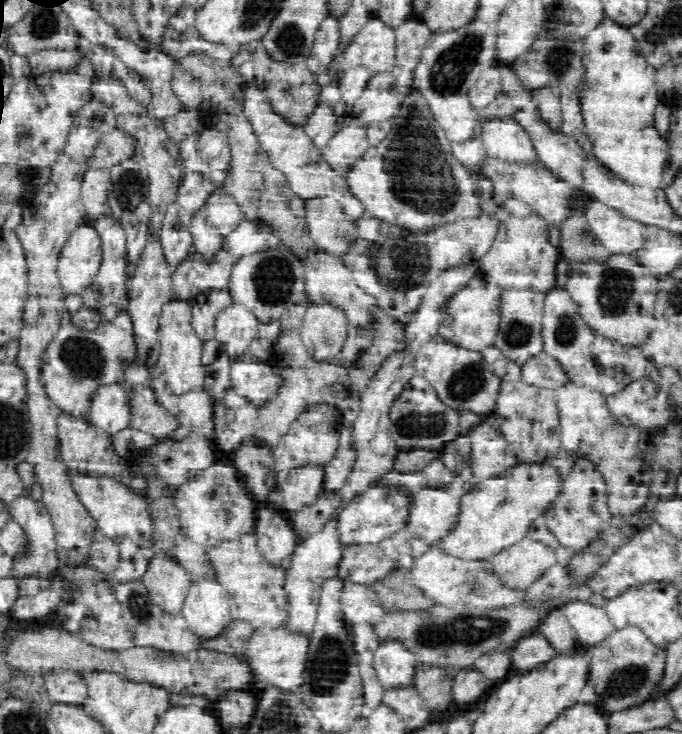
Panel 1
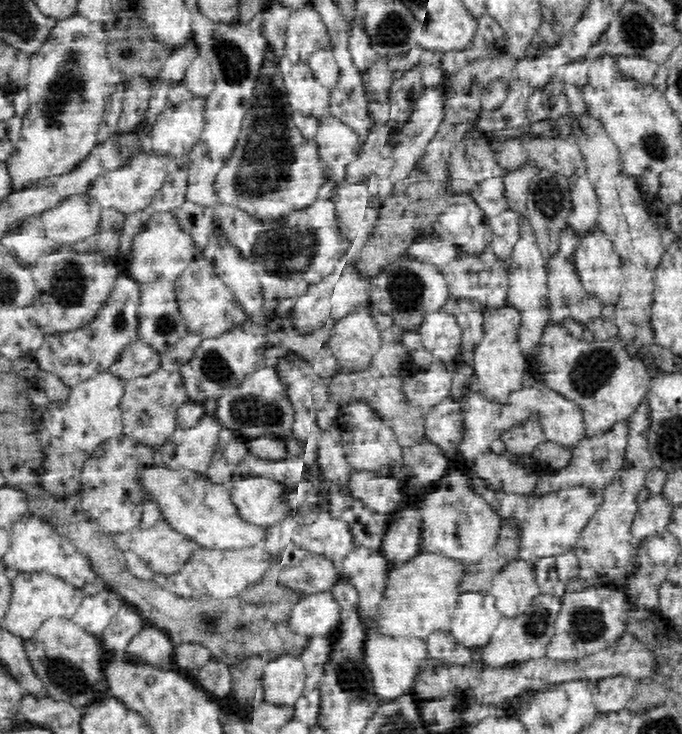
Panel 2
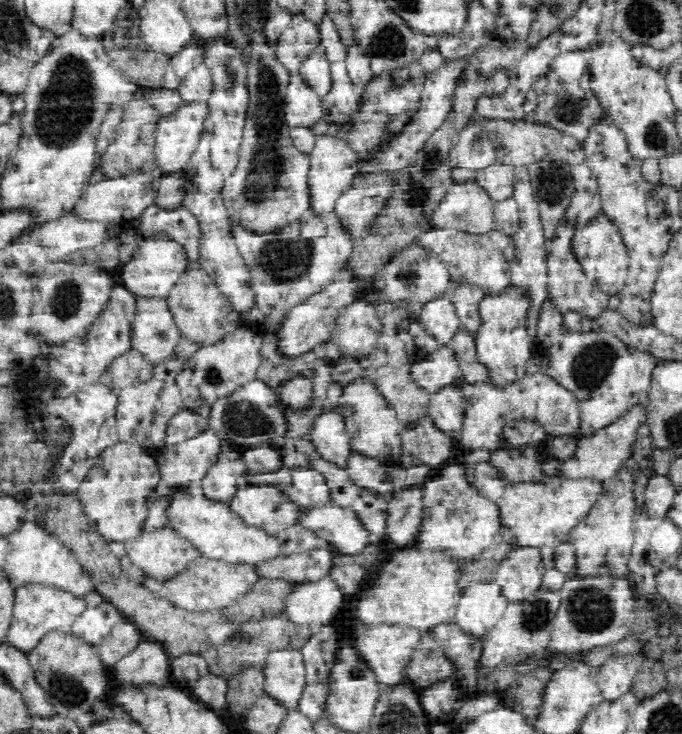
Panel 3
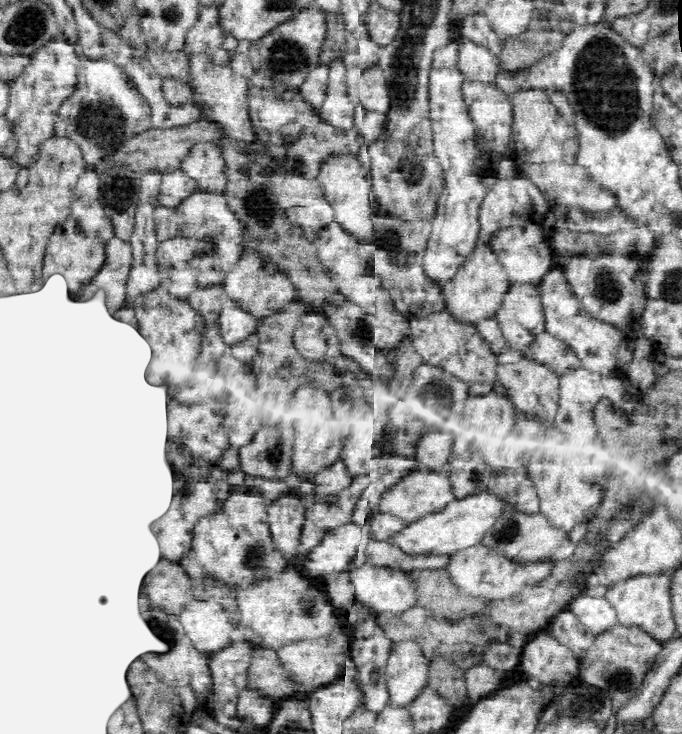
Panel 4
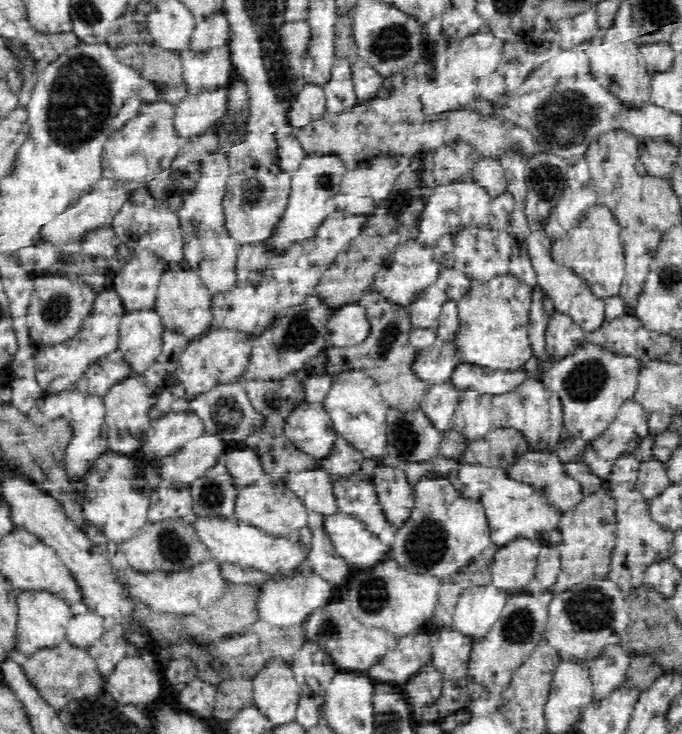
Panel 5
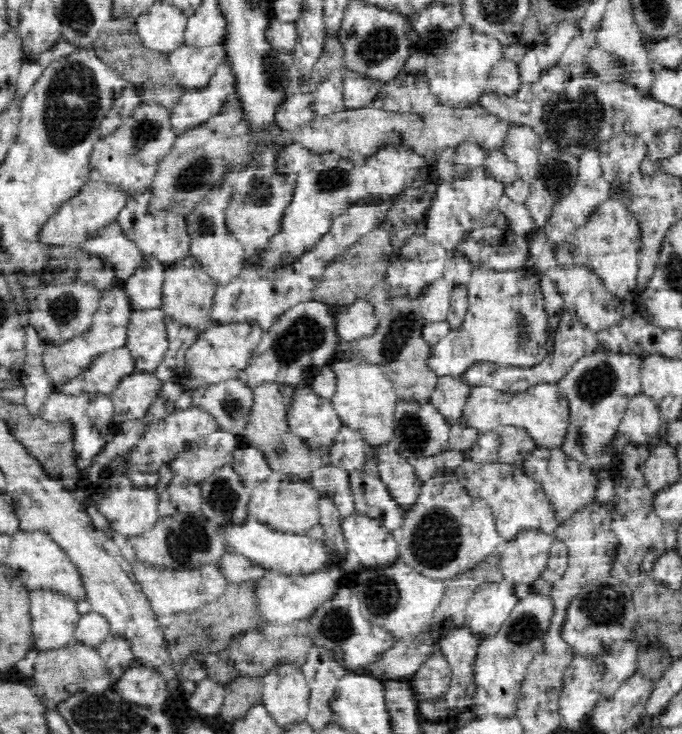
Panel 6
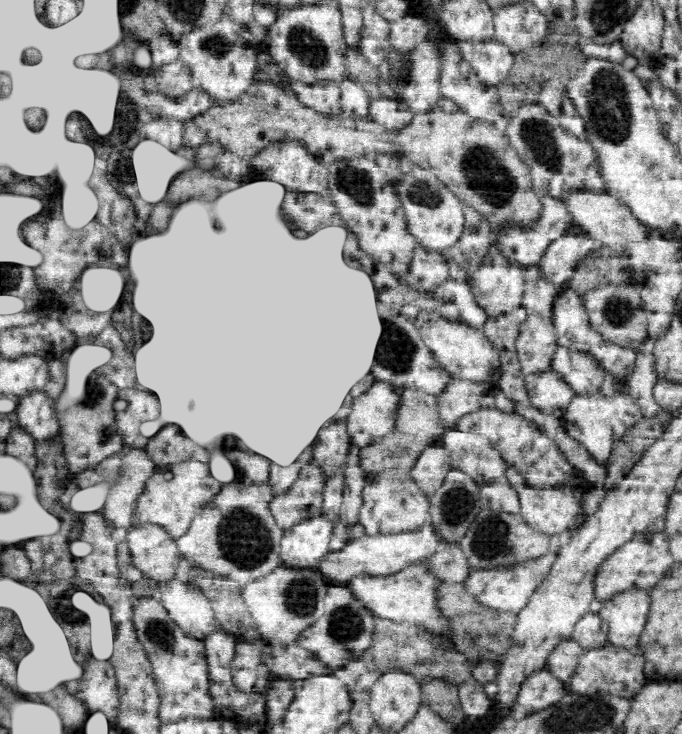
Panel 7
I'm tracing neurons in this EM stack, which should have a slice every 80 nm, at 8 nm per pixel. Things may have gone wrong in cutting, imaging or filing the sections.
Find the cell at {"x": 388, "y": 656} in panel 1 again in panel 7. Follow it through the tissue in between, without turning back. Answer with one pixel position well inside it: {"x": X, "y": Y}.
{"x": 396, "y": 699}

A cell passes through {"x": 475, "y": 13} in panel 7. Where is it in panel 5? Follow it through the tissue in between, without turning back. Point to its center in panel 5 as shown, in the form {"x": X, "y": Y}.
{"x": 213, "y": 31}

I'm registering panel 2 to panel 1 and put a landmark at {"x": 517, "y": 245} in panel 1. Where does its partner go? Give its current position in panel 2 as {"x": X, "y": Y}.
{"x": 167, "y": 235}

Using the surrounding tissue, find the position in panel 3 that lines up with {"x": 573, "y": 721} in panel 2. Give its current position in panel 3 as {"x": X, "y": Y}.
{"x": 576, "y": 711}

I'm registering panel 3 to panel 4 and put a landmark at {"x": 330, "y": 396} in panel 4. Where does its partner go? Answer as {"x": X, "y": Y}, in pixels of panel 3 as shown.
{"x": 341, "y": 383}

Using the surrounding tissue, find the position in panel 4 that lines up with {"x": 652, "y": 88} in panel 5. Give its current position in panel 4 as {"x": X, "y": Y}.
{"x": 11, "y": 96}

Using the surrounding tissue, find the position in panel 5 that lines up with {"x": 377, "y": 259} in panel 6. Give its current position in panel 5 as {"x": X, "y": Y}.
{"x": 368, "y": 262}

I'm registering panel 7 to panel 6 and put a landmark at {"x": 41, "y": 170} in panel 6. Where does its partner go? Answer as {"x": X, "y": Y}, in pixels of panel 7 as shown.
{"x": 640, "y": 170}

